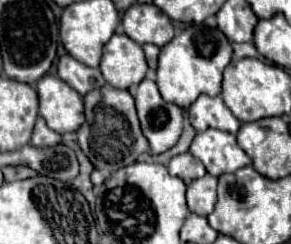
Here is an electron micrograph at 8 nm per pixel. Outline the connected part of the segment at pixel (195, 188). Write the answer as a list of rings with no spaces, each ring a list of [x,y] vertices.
[[[206,175],[202,179],[194,179],[186,191],[188,209],[196,215],[210,215],[216,203],[216,179]]]

